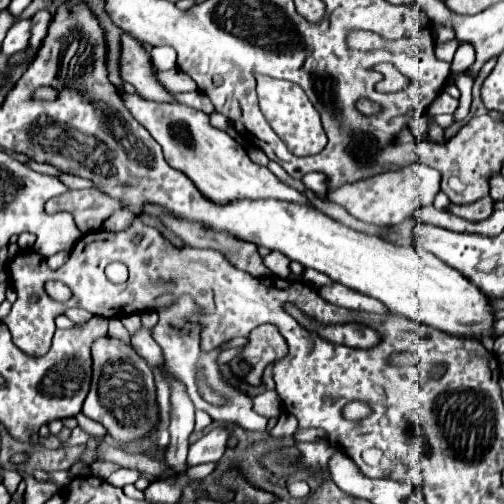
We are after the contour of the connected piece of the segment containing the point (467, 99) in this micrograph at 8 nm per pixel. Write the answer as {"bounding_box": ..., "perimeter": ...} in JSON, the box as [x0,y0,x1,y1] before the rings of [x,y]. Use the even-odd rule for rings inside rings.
{"bounding_box":[454,72,472,122],"perimeter":[[[462,72],[458,78],[456,78],[456,84],[458,84],[458,90],[460,90],[460,106],[458,106],[458,110],[454,112],[454,122],[460,122],[460,120],[464,120],[466,116],[468,116],[468,112],[470,112],[470,102],[472,102],[472,78],[466,74],[466,72]]]}

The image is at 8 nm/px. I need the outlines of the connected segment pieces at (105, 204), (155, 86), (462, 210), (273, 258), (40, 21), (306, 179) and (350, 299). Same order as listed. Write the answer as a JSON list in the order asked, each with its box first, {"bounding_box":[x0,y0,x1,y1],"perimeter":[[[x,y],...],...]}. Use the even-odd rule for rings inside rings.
[{"bounding_box":[46,190,122,234],"perimeter":[[[68,190],[46,202],[46,212],[70,212],[82,234],[100,230],[106,216],[120,210],[122,204],[96,190]]]},{"bounding_box":[120,34,172,102],"perimeter":[[[128,34],[120,36],[120,76],[124,82],[134,84],[136,92],[146,100],[172,102],[170,92],[154,76],[154,66],[148,52]]]},{"bounding_box":[446,196,492,222],"perimeter":[[[486,196],[486,198],[480,198],[476,200],[474,204],[468,204],[468,206],[456,206],[456,204],[450,204],[446,208],[446,212],[454,214],[454,216],[460,216],[460,218],[466,218],[466,220],[472,220],[472,222],[480,222],[484,218],[488,218],[492,214],[492,198]]]},{"bounding_box":[264,252,290,278],"perimeter":[[[270,252],[264,258],[264,264],[280,278],[290,278],[290,260],[280,252]]]},{"bounding_box":[30,10,52,50],"perimeter":[[[40,10],[40,12],[34,14],[34,18],[32,18],[32,38],[30,38],[30,48],[32,50],[36,50],[40,46],[40,42],[44,40],[50,20],[52,20],[52,16],[50,16],[48,10]]]},{"bounding_box":[302,172,328,194],"perimeter":[[[308,172],[302,176],[302,184],[316,192],[316,194],[326,194],[328,192],[328,176],[324,176],[324,172]]]},{"bounding_box":[320,282,388,314],"perimeter":[[[334,282],[332,286],[322,286],[320,296],[336,306],[344,306],[348,310],[364,310],[364,312],[372,312],[372,314],[388,314],[388,310],[374,298],[368,298],[360,292],[354,292],[338,282]]]}]

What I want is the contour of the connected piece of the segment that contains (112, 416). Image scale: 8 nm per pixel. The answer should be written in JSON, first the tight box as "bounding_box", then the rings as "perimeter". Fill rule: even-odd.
{"bounding_box":[82,336,158,446],"perimeter":[[[110,336],[94,340],[92,360],[92,386],[90,394],[84,400],[82,414],[100,422],[106,428],[108,436],[112,436],[120,446],[148,438],[158,424],[154,374],[148,364],[140,360],[132,346]]]}

